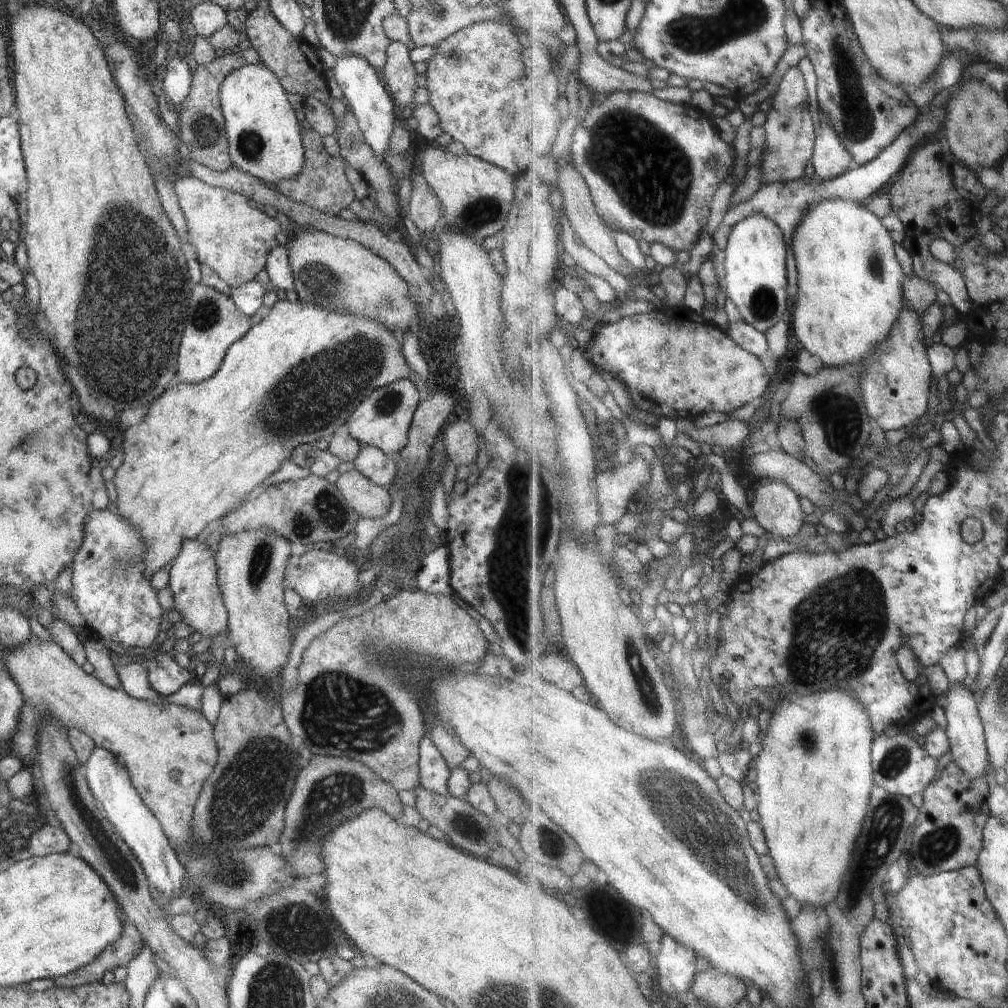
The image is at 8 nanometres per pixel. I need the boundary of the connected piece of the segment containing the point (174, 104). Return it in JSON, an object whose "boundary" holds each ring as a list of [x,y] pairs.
{"boundary":[[[176,55],[170,62],[166,77],[162,82],[168,106],[175,112],[190,92],[191,76],[186,61]]]}

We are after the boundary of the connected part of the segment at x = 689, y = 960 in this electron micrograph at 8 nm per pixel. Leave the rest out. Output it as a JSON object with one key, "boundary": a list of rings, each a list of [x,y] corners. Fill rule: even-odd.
{"boundary":[[[670,934],[662,940],[658,956],[659,980],[672,994],[682,994],[682,1000],[691,995],[698,973],[698,956],[692,948],[678,944]]]}

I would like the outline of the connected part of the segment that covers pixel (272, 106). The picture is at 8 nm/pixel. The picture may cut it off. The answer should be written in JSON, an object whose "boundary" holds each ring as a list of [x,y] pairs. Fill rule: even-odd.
{"boundary":[[[264,63],[243,64],[240,68],[229,72],[219,88],[219,103],[224,115],[228,154],[232,166],[271,186],[277,186],[281,180],[293,179],[302,172],[305,158],[300,125],[288,101],[287,92],[278,77]]]}

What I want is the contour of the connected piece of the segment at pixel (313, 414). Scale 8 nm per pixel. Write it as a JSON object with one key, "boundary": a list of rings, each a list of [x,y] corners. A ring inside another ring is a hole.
{"boundary":[[[284,299],[277,301],[270,307],[268,316],[262,319],[261,322],[254,326],[251,325],[246,336],[230,345],[220,368],[214,373],[214,376],[199,383],[174,382],[172,386],[167,388],[162,393],[162,396],[152,406],[148,407],[142,422],[131,426],[124,432],[124,460],[122,465],[115,470],[115,477],[112,480],[117,494],[116,502],[110,507],[112,512],[127,521],[140,537],[144,537],[143,574],[146,577],[150,577],[151,580],[152,576],[160,568],[170,570],[185,540],[195,540],[201,537],[203,530],[210,523],[226,517],[238,509],[246,498],[254,495],[255,491],[258,491],[264,482],[268,482],[268,478],[274,472],[280,470],[282,462],[290,458],[290,454],[292,454],[292,450],[296,446],[314,445],[322,438],[330,440],[336,434],[338,428],[342,428],[342,426],[347,424],[350,415],[353,414],[363,400],[366,400],[367,396],[370,396],[371,392],[393,382],[409,379],[409,364],[401,353],[402,348],[400,338],[379,322],[372,322],[372,320],[366,320],[366,318],[356,318],[356,316],[348,316],[348,314],[334,314],[334,312],[328,312],[328,310],[324,310],[320,306],[310,306],[310,304],[304,304],[304,302],[294,302],[292,304],[292,302]]]}

